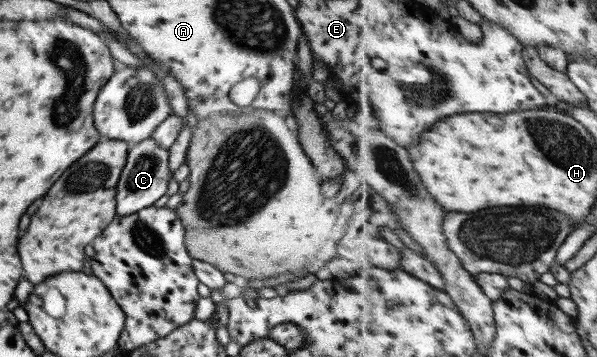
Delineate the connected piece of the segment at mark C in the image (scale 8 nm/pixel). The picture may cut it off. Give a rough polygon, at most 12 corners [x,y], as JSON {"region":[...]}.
{"region":[[150,136],[127,151],[115,214],[151,206],[167,192],[169,152]]}

